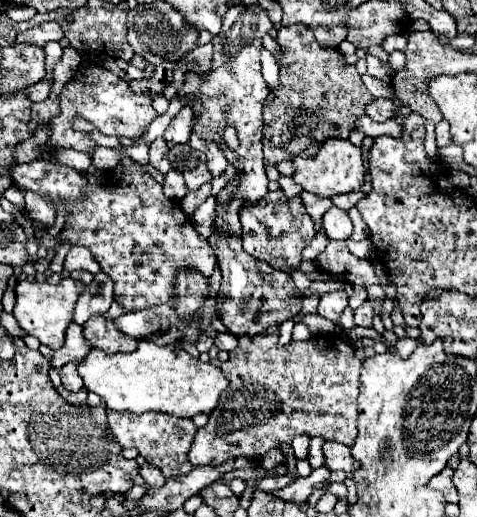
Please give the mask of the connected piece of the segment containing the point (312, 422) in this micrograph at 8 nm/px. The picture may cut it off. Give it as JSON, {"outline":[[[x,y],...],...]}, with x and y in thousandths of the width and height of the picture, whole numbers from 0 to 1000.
{"outline":[[[570,629],[562,632],[558,644],[545,644],[545,648],[512,648],[503,652],[499,660],[499,671],[482,683],[482,694],[474,702],[461,706],[470,729],[482,737],[478,752],[465,760],[465,772],[457,776],[457,787],[440,799],[440,814],[432,818],[432,826],[415,830],[407,853],[403,853],[403,865],[394,872],[394,884],[398,884],[398,896],[411,903],[411,899],[440,899],[440,903],[461,903],[470,899],[478,888],[491,888],[491,884],[516,884],[516,888],[537,888],[545,892],[549,880],[566,868],[587,868],[591,857],[612,857],[612,849],[621,841],[646,841],[650,849],[654,845],[675,845],[679,853],[704,853],[704,857],[717,857],[717,861],[738,861],[742,849],[748,845],[748,810],[746,810],[746,768],[751,768],[751,729],[755,729],[755,694],[746,691],[742,683],[742,671],[717,652],[717,648],[700,648],[700,660],[692,652],[654,652],[646,660],[616,660],[608,656],[604,667],[587,667],[583,663],[583,640],[587,640],[587,629]]]}

